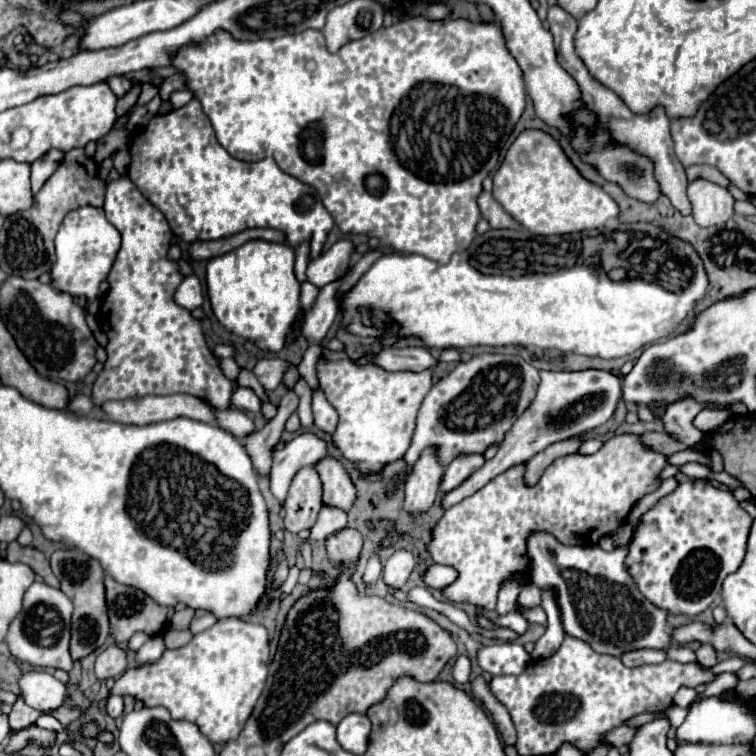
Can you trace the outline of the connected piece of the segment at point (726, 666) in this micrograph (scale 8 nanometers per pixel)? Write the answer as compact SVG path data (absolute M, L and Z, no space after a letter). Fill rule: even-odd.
M733 656L725 661L721 661L720 664L718 664L718 666L714 666L712 670L714 670L714 673L716 674L720 674L723 672L735 672L746 664L747 662L744 658Z

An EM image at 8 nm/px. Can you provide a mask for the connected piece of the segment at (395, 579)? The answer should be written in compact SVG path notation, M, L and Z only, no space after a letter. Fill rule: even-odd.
M396 550L390 560L386 562L384 570L382 570L382 580L386 586L392 588L402 588L406 584L406 580L410 578L410 572L414 568L414 556L406 550Z

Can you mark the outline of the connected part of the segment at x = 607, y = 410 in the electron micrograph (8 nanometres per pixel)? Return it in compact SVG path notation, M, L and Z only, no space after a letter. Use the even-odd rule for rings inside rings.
M588 368L588 370L576 370L576 372L542 370L540 376L542 380L540 380L534 402L508 430L508 436L500 444L496 456L486 460L480 470L476 470L468 480L464 480L464 484L460 484L460 488L454 488L452 492L446 492L442 496L444 510L456 506L466 496L474 494L484 484L488 484L492 478L506 472L510 466L528 462L532 456L542 452L546 446L566 440L576 434L590 432L606 424L612 418L612 414L616 412L618 402L622 400L622 380L610 370L602 370L602 368Z

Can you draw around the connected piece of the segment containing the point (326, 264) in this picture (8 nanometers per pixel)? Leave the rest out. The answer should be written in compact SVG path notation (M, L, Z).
M338 240L330 246L330 250L322 252L318 258L314 258L306 270L306 276L312 284L318 288L326 286L328 282L340 278L350 264L350 256L354 252L354 244L350 240Z

